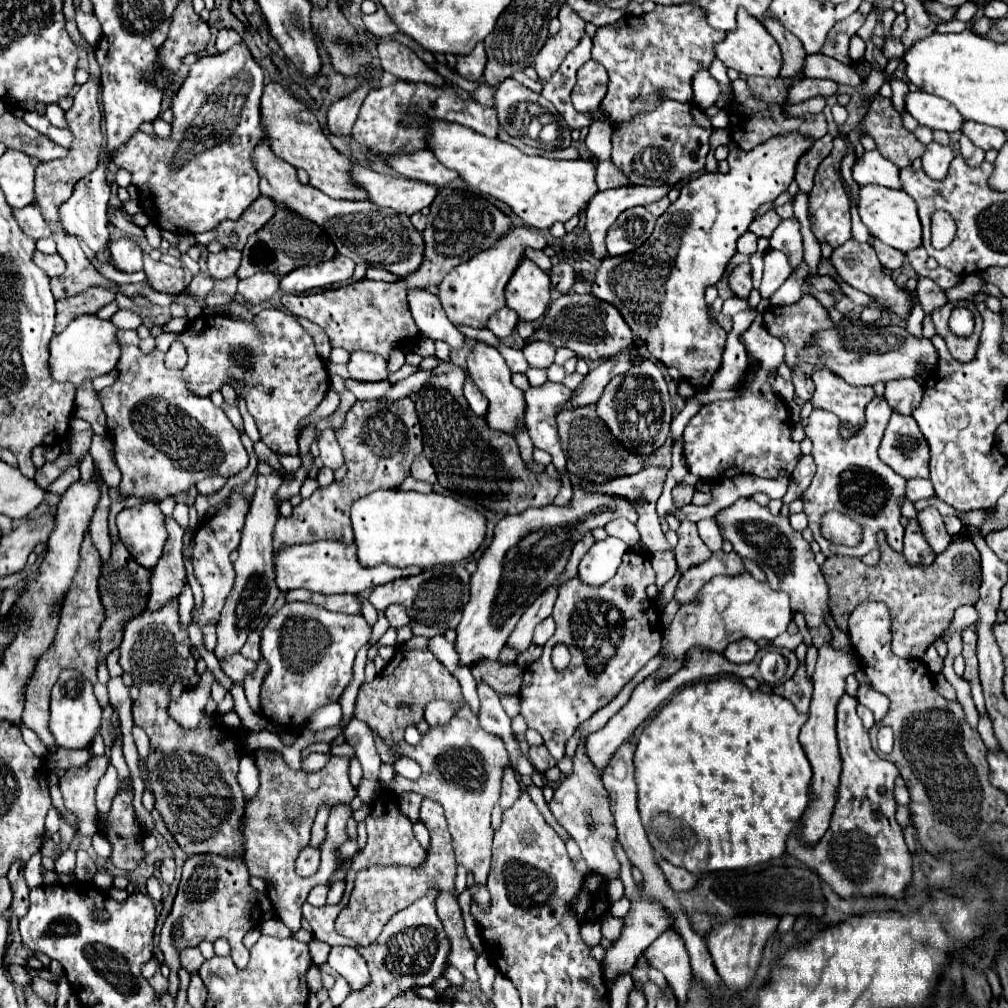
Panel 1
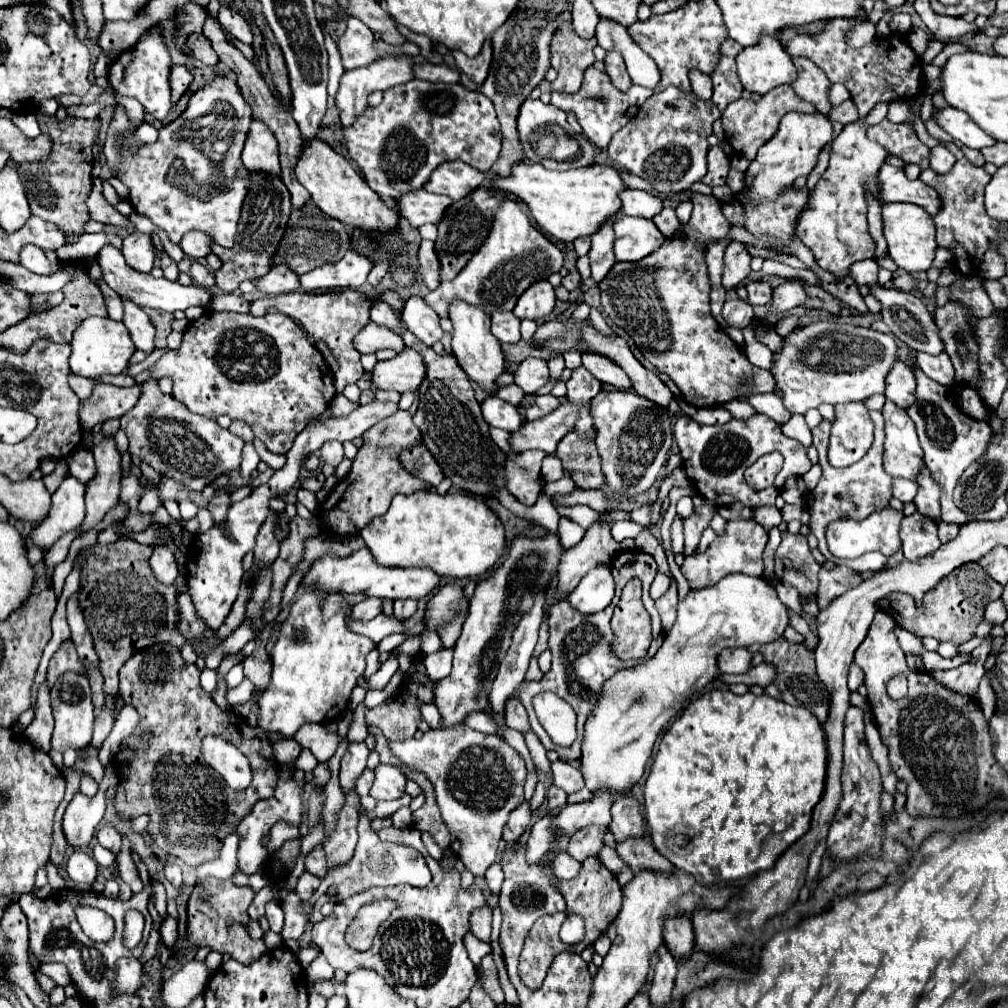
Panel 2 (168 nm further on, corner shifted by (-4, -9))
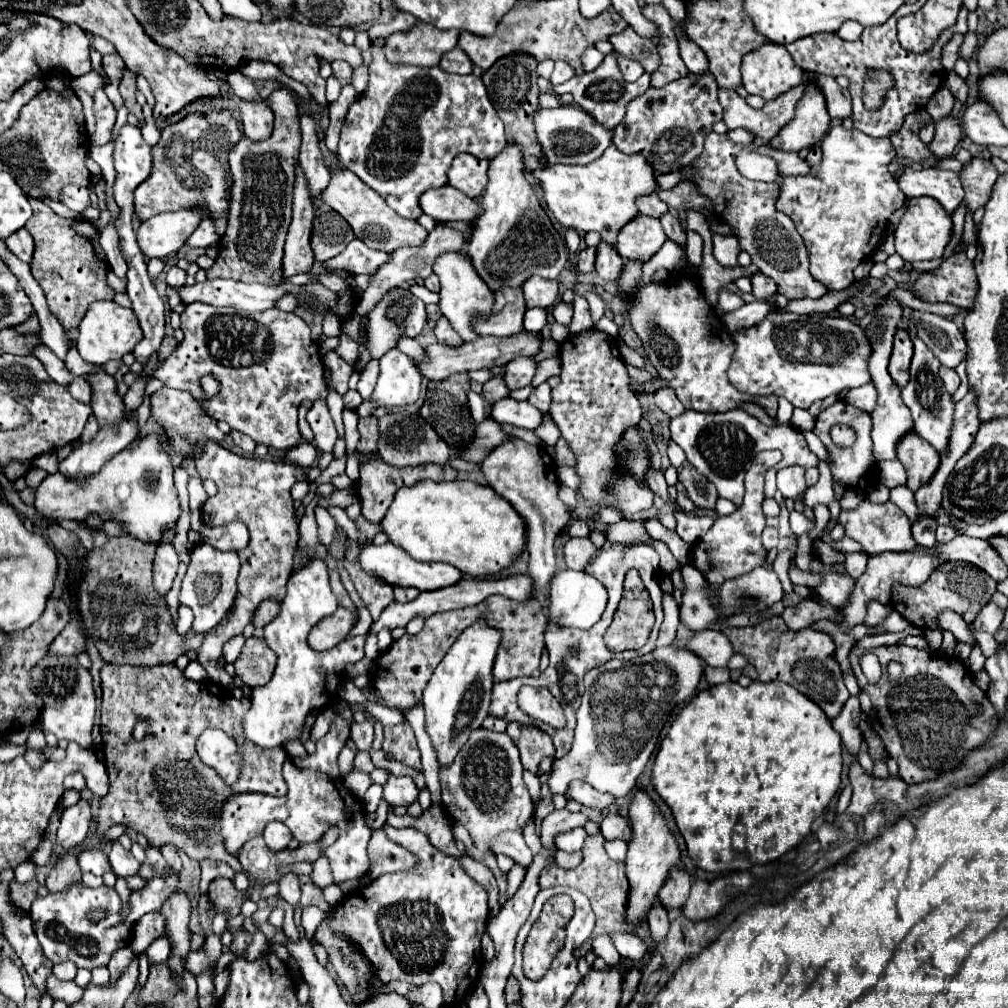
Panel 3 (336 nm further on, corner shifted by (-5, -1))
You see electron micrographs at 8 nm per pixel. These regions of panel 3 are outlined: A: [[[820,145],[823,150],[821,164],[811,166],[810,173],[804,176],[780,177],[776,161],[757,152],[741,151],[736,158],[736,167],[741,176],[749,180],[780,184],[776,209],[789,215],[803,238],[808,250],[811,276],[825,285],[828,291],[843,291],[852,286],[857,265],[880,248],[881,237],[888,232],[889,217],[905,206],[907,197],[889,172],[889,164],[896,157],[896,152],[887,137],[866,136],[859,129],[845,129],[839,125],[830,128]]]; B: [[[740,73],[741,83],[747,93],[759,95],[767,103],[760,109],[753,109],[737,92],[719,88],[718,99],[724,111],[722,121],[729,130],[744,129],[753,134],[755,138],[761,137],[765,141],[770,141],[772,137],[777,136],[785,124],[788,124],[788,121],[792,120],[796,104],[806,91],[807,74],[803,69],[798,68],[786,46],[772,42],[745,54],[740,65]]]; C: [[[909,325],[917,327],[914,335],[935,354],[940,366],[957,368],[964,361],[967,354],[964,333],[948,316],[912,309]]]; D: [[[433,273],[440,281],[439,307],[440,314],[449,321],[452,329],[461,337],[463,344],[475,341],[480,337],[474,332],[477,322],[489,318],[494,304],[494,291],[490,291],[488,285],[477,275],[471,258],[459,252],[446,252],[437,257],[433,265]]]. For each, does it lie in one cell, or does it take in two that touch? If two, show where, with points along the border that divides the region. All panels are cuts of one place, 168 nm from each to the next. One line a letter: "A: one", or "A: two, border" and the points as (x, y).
A: one
B: two, border (804, 83), (796, 84), (767, 101)
C: one
D: one

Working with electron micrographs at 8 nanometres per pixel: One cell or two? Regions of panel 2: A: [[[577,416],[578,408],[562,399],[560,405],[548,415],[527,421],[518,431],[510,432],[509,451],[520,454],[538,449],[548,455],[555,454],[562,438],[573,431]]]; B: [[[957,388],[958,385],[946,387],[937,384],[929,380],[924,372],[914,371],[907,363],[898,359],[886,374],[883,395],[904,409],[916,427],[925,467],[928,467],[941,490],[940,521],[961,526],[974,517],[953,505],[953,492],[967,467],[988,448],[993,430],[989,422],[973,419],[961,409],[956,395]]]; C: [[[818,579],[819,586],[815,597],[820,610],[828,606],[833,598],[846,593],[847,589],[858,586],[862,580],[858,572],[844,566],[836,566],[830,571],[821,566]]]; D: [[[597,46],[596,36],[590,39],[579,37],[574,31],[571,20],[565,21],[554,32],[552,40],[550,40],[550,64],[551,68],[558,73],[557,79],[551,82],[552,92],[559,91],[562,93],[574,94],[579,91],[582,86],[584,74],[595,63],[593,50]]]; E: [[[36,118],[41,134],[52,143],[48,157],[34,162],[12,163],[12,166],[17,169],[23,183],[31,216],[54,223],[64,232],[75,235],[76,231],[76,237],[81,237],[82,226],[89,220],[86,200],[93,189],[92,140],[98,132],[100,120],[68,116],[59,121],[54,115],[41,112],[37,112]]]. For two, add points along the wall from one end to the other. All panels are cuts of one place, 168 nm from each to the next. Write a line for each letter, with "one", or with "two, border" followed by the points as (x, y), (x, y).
A: one
B: two, border (915, 371), (914, 399), (904, 409)
C: one
D: one
E: one

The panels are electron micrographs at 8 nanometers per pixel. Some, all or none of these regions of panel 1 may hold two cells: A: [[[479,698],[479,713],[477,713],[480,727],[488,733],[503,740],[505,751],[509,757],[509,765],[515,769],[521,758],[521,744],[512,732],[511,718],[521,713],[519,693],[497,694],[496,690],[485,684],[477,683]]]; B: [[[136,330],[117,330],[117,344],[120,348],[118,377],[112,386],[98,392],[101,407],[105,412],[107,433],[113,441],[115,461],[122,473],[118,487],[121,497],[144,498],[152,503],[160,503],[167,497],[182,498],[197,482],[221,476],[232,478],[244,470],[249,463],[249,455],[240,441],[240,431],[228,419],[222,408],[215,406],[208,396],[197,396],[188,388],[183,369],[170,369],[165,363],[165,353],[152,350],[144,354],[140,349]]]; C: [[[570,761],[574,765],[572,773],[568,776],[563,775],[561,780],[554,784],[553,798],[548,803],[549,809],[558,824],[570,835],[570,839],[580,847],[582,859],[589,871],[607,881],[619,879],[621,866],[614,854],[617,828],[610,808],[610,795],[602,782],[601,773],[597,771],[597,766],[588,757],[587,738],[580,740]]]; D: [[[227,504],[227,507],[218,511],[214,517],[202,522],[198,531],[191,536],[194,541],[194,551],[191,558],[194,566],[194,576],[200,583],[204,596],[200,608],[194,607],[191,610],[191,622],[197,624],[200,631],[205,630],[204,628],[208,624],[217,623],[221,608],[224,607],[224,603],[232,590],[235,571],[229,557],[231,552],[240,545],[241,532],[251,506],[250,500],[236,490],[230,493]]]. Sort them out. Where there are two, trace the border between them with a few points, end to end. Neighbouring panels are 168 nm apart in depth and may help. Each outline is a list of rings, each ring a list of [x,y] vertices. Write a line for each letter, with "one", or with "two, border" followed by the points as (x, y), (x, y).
A: two, border (499, 695), (500, 705), (511, 717)
B: one
C: one
D: one

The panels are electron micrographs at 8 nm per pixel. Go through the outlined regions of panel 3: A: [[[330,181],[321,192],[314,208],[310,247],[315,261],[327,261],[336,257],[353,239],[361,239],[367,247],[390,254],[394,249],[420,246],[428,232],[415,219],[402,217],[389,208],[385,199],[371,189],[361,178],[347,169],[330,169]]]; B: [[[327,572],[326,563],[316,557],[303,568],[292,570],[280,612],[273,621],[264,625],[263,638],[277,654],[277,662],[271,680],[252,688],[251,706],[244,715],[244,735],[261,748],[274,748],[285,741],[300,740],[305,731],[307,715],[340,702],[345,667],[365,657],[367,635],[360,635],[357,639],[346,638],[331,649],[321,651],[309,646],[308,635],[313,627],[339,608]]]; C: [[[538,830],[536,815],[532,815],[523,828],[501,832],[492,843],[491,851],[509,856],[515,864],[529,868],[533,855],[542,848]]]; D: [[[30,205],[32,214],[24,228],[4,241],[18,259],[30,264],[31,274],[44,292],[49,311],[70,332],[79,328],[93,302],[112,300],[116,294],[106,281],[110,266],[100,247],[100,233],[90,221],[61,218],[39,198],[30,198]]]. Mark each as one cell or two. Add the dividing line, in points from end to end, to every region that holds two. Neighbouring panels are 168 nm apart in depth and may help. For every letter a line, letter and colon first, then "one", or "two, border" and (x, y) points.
A: two, border (320, 201), (328, 204), (351, 227), (356, 237)
B: one
C: two, border (521, 829), (525, 843), (534, 853)
D: two, border (24, 227), (32, 236), (34, 245), (30, 263)

